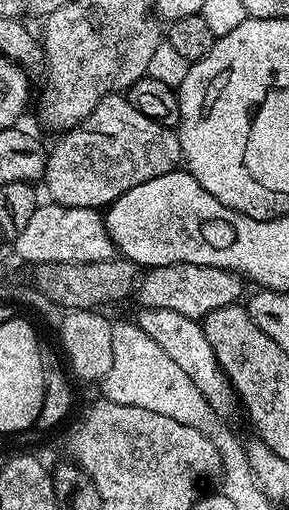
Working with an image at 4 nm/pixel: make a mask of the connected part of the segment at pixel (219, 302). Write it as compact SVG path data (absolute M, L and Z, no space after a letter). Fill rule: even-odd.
M172 263L162 267L150 267L144 272L135 292L135 299L141 307L151 309L173 309L183 313L183 317L201 321L207 313L215 309L232 307L241 295L242 276L233 271L219 269L211 265L191 265L190 263Z

